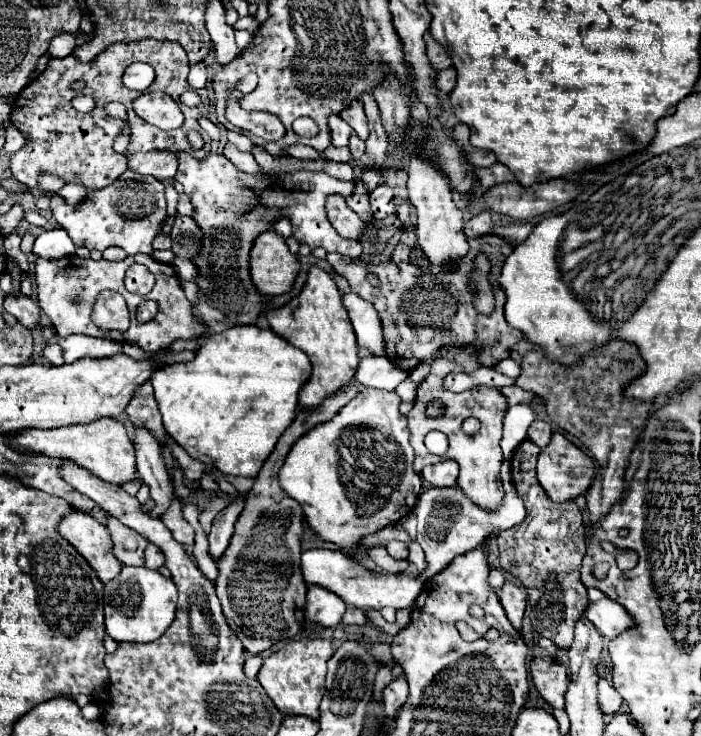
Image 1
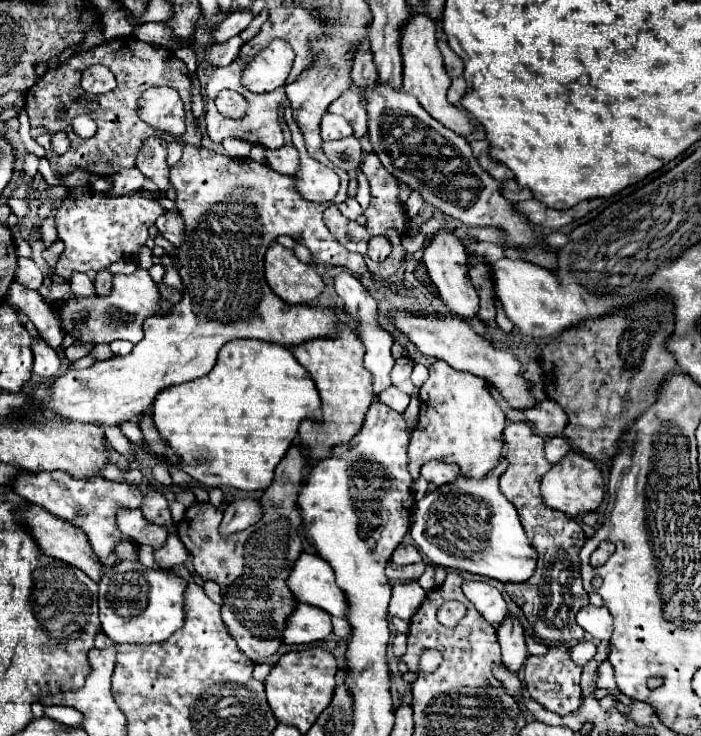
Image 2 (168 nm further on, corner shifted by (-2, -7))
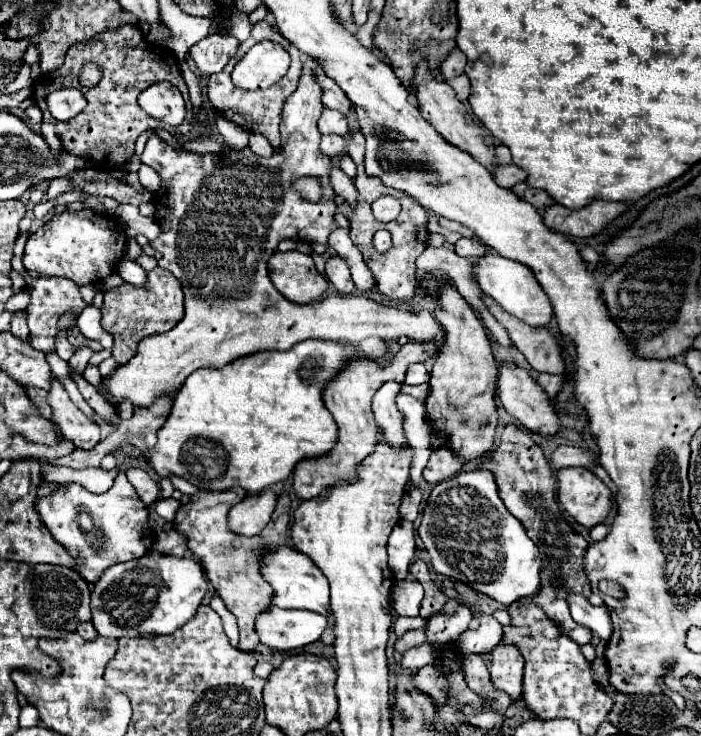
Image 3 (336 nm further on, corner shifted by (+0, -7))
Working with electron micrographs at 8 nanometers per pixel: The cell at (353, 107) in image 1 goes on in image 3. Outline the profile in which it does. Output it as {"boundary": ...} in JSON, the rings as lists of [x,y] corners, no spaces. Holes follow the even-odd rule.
{"boundary":[[[317,73],[317,83],[321,85],[323,89],[323,95],[321,95],[321,101],[325,107],[329,109],[335,109],[335,111],[341,111],[343,115],[347,115],[347,111],[351,109],[351,101],[347,99],[347,95],[341,91],[341,87],[329,79],[327,75],[323,73]]]}

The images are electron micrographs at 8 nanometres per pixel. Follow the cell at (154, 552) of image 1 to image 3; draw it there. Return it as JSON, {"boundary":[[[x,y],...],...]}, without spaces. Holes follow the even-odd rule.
{"boundary":[[[171,529],[167,533],[161,531],[161,533],[157,533],[157,541],[155,541],[153,549],[163,553],[163,555],[183,557],[185,551],[187,551],[187,539],[179,531],[175,531],[175,529]]]}

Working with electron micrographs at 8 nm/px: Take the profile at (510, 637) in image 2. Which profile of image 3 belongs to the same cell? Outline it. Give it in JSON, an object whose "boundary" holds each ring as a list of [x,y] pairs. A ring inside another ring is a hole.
{"boundary":[[[499,643],[491,655],[493,687],[505,691],[511,701],[519,701],[523,693],[523,659],[517,647]]]}

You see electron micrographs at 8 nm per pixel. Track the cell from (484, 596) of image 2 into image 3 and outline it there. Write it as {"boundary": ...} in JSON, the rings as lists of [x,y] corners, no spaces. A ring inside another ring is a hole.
{"boundary":[[[479,615],[481,617],[481,625],[475,631],[467,631],[463,635],[459,635],[457,639],[457,647],[461,647],[463,655],[475,653],[475,655],[483,655],[483,653],[491,653],[493,647],[497,647],[497,643],[501,643],[501,635],[503,635],[503,625],[499,621],[495,621],[491,615]]]}

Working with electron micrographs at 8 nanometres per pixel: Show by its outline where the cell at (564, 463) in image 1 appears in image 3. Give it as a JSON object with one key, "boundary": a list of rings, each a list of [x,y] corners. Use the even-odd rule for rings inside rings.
{"boundary":[[[569,467],[557,471],[559,479],[559,501],[569,515],[583,527],[593,529],[605,523],[613,499],[609,487],[583,467]]]}

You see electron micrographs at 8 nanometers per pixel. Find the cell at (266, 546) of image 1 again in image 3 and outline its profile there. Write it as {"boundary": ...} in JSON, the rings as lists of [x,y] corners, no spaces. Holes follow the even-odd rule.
{"boundary":[[[199,491],[191,497],[191,501],[187,505],[179,507],[177,517],[173,521],[173,527],[189,539],[189,551],[203,565],[211,585],[215,587],[217,595],[223,599],[225,607],[237,617],[239,649],[249,653],[259,645],[257,633],[253,629],[255,617],[261,611],[265,611],[271,605],[271,599],[273,599],[271,585],[265,583],[261,573],[259,573],[259,559],[263,555],[261,545],[285,545],[289,541],[287,539],[289,495],[283,493],[279,497],[269,525],[257,537],[241,537],[241,535],[235,535],[227,527],[227,513],[229,513],[231,507],[233,507],[233,503],[225,501],[225,493]]]}

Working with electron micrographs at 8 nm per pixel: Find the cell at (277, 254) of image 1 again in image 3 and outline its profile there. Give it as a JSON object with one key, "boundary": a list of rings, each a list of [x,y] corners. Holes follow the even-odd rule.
{"boundary":[[[301,251],[273,253],[269,277],[275,289],[293,303],[313,303],[327,291],[327,279],[317,271],[311,255]]]}

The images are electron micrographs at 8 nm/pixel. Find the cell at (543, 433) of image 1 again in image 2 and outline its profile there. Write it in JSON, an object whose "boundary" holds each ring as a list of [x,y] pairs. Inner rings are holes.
{"boundary":[[[545,437],[545,457],[551,465],[559,463],[569,449],[571,445],[563,437]]]}

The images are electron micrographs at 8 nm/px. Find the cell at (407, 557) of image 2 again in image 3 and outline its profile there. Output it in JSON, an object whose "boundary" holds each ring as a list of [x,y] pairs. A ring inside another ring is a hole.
{"boundary":[[[401,519],[393,527],[387,551],[389,551],[389,569],[393,571],[395,579],[405,579],[409,573],[407,571],[409,563],[415,555],[415,529],[411,521]]]}

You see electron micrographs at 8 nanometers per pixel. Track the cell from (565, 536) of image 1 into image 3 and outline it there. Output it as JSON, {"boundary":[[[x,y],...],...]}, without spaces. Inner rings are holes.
{"boundary":[[[505,425],[497,447],[477,465],[479,469],[493,471],[493,477],[497,479],[497,489],[499,495],[505,503],[505,507],[515,515],[527,529],[527,535],[539,545],[539,551],[543,553],[543,569],[541,569],[541,581],[543,587],[539,595],[529,597],[529,599],[519,599],[517,603],[537,603],[549,619],[553,619],[559,629],[571,637],[575,643],[585,645],[591,643],[593,633],[579,623],[573,621],[569,615],[569,607],[565,601],[567,591],[581,593],[585,597],[591,595],[591,585],[583,569],[583,557],[585,557],[585,547],[589,547],[589,541],[581,537],[579,533],[573,531],[573,527],[565,521],[561,515],[559,503],[555,499],[555,475],[547,459],[543,457],[541,447],[537,447],[531,439],[531,435],[517,427],[517,425]]]}

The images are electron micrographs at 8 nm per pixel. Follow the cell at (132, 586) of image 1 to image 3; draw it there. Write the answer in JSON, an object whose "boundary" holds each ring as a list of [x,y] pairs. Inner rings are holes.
{"boundary":[[[151,551],[141,559],[117,563],[103,573],[91,591],[91,623],[101,637],[111,639],[171,635],[197,613],[205,593],[205,571],[195,559]]]}

